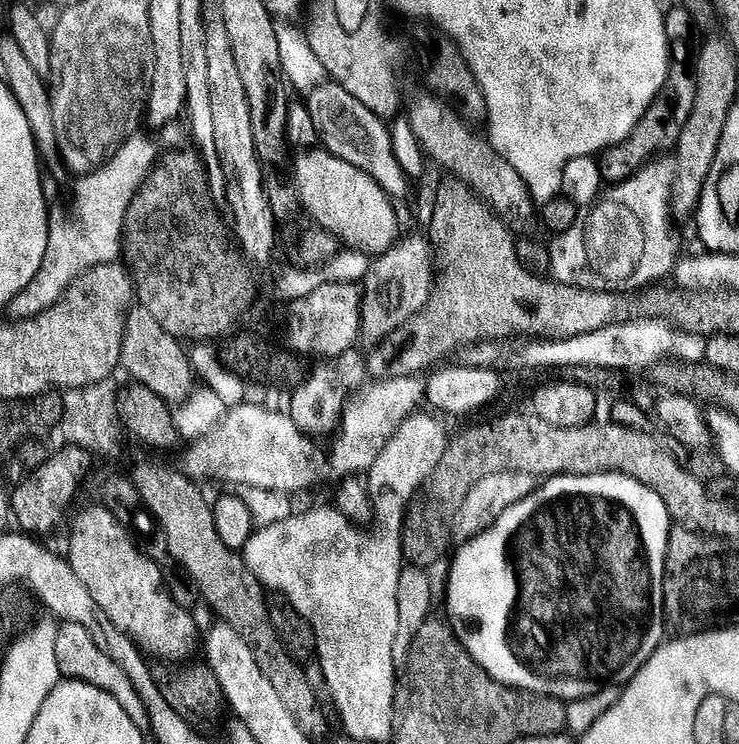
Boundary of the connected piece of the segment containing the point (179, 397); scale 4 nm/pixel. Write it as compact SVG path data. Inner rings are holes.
M131 307L125 315L122 354L120 365L127 371L135 383L153 390L154 394L169 402L183 401L188 389L193 385L194 373L187 351L181 341L166 334L145 308ZM187 387L187 388L186 388Z

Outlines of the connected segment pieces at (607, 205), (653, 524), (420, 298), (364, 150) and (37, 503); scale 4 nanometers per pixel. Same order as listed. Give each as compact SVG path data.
M660 162L649 163L647 166L639 169L636 175L631 176L629 180L624 180L618 185L609 187L607 191L597 199L596 203L587 209L588 217L586 217L585 220L584 217L583 219L577 218L574 222L574 226L570 226L570 230L559 233L559 235L553 239L556 241L550 244L550 251L552 253L552 267L550 272L555 279L566 286L585 288L586 290L598 290L599 292L634 292L663 281L660 280L663 276L671 277L673 275L674 269L678 263L678 255L676 256L676 236L672 233L671 224L671 220L674 220L672 210L672 184L676 180L676 169L672 166L663 168L662 165L656 163Z
M604 472L601 476L553 476L545 479L543 483L537 487L535 492L531 492L526 498L522 498L522 502L518 502L514 506L510 506L495 520L489 528L484 532L473 536L471 540L461 543L460 553L456 557L453 555L452 569L448 572L448 589L444 592L444 608L448 611L449 620L446 620L447 627L455 637L457 643L464 647L465 651L470 654L470 658L476 665L481 668L487 676L492 676L500 684L505 684L507 688L518 688L521 692L533 692L536 696L552 696L555 700L571 702L581 700L590 694L594 694L599 688L607 688L609 686L624 686L629 680L632 680L640 672L640 668L646 661L654 655L657 648L660 647L665 639L666 621L664 619L664 563L666 562L666 550L668 549L668 535L672 533L674 521L672 515L668 512L668 507L662 498L654 494L654 490L650 490L646 486L642 486L642 482L638 482L634 478L624 476L620 472Z
M423 235L404 236L396 247L371 261L362 281L362 340L375 346L426 306L434 283L432 247Z
M321 83L313 87L307 96L306 105L310 118L314 120L314 130L323 151L330 153L334 158L342 158L342 162L350 162L350 166L358 166L358 170L370 174L374 182L382 186L387 196L407 197L410 178L404 173L394 155L389 125L381 117L366 110L366 106L358 102L358 98L350 98L350 94L346 94L346 90L342 90L337 84Z
M69 443L49 455L47 462L28 473L10 492L10 516L21 533L40 534L50 531L71 504L80 488L80 483L88 476L94 456L86 449Z

